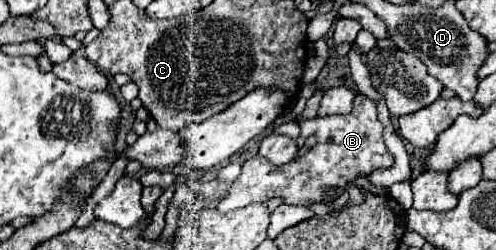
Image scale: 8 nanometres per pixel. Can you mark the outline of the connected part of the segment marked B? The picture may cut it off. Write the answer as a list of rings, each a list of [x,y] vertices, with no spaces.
[[[361,93],[355,97],[355,107],[349,115],[315,117],[307,121],[297,117],[297,123],[301,129],[300,138],[317,135],[315,147],[311,147],[305,155],[283,167],[269,165],[261,155],[255,155],[245,161],[241,167],[241,175],[233,181],[227,195],[217,203],[217,213],[227,213],[251,203],[261,203],[269,197],[283,197],[289,205],[307,205],[307,201],[319,203],[323,199],[333,199],[323,195],[323,189],[339,187],[343,191],[347,181],[353,181],[359,175],[367,177],[379,167],[393,165],[393,155],[383,143],[383,125],[377,119],[377,105],[373,99]]]

